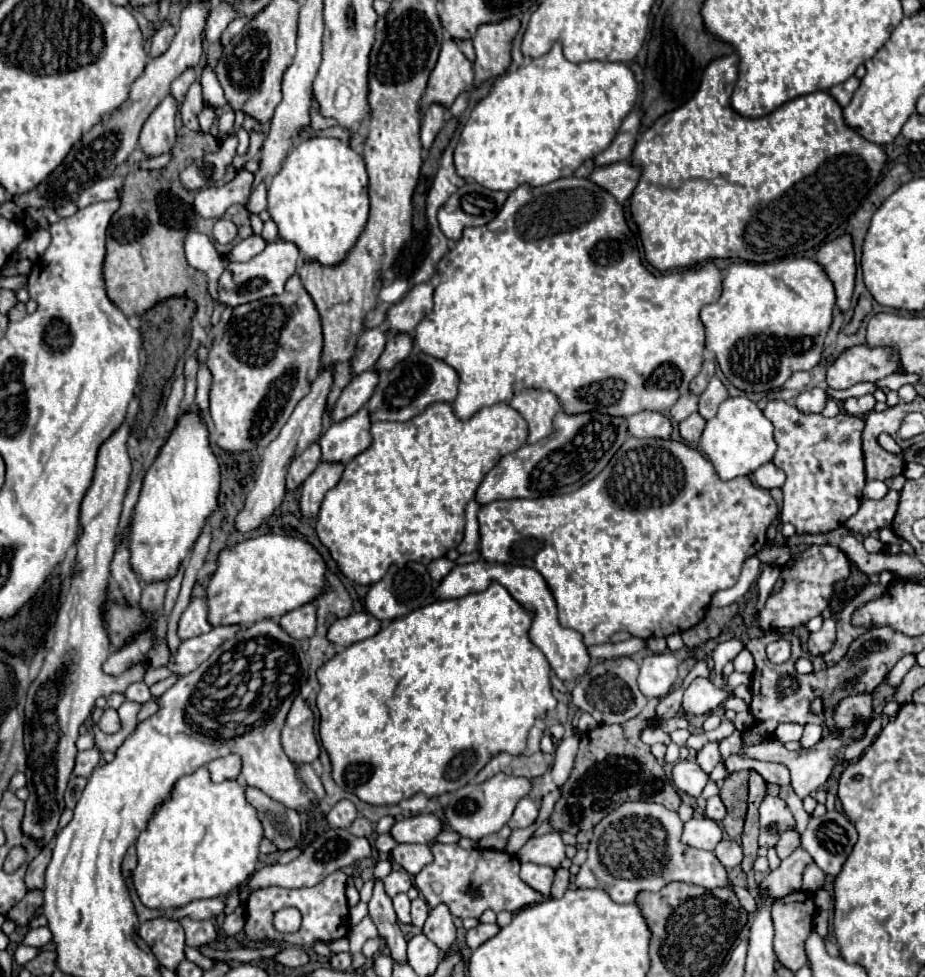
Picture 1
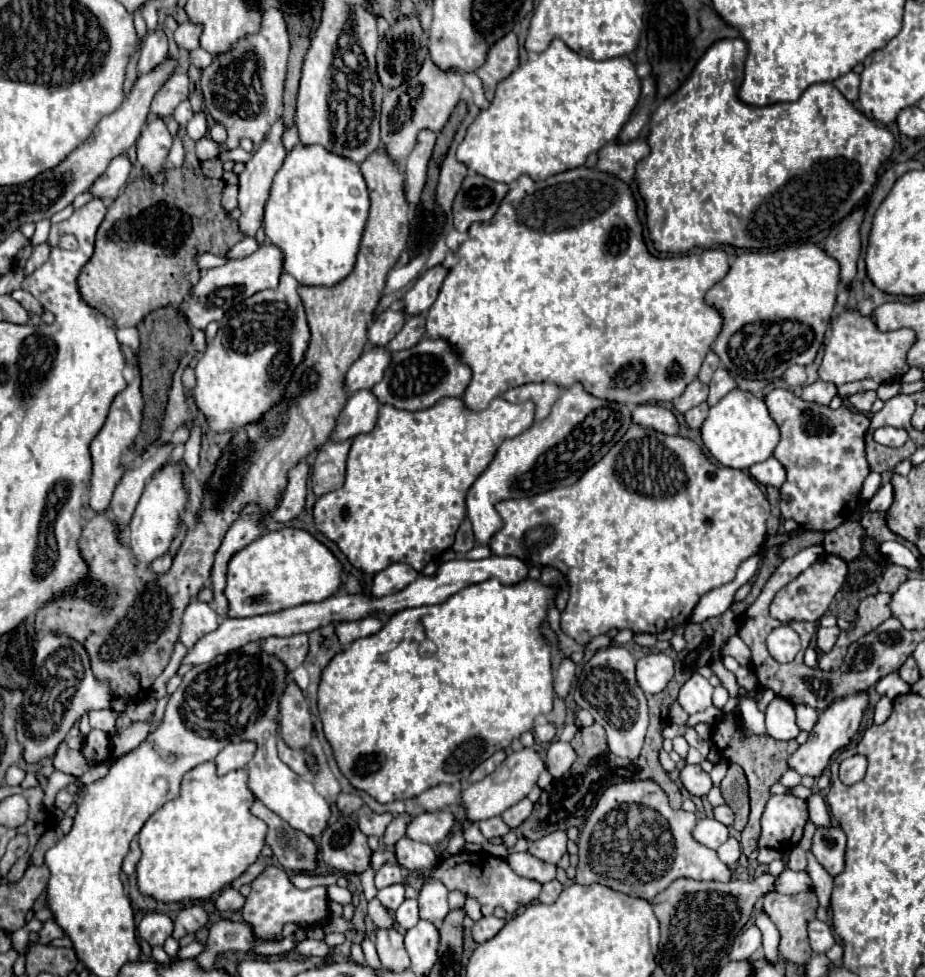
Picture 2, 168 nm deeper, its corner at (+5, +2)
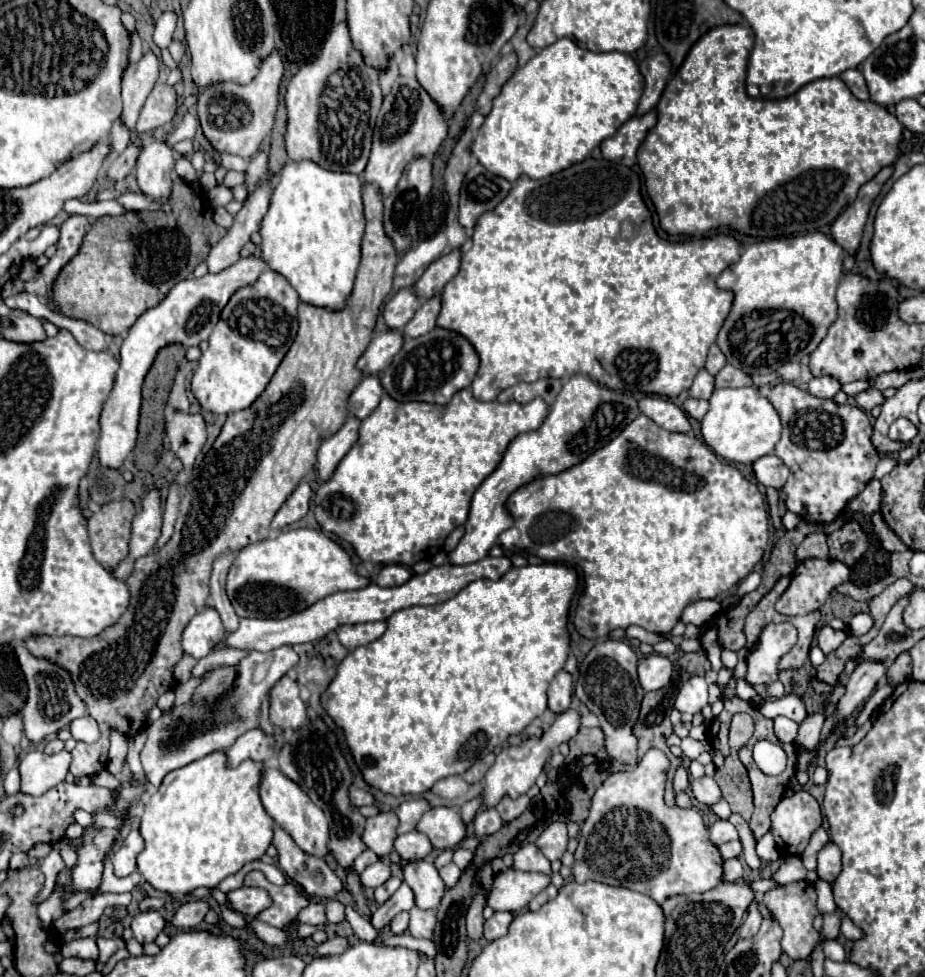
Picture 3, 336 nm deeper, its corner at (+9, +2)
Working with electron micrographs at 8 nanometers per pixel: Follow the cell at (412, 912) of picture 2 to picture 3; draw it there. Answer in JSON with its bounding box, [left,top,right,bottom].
[390,911,408,935]

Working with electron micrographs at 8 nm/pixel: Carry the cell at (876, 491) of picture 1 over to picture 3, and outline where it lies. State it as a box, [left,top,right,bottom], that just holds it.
[874,455,898,479]

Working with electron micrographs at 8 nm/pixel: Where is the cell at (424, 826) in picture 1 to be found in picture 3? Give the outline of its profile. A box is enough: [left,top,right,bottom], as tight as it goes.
[418,807,466,849]

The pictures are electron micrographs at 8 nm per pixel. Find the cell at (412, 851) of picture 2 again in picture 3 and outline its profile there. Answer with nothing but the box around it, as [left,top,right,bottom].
[394,831,434,861]

